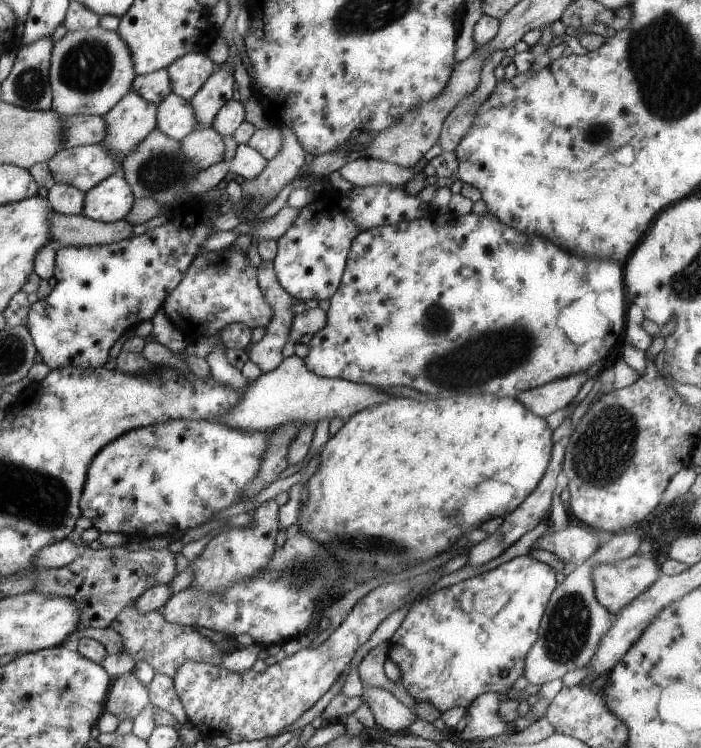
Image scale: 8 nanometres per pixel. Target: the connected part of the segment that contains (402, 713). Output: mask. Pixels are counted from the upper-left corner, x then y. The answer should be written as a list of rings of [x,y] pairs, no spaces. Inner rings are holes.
[[[364,687],[362,699],[372,710],[376,724],[390,732],[402,732],[417,720],[413,708],[404,706],[384,688]]]

